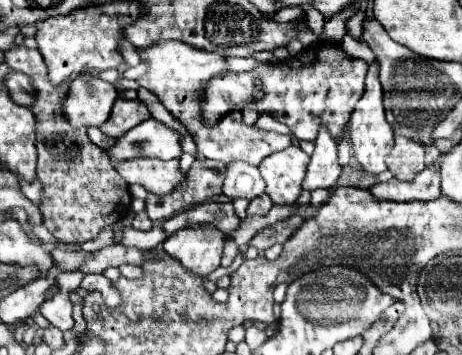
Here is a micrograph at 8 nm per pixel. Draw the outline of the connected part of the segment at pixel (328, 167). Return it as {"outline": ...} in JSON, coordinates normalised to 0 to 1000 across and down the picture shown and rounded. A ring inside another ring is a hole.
{"outline":[[[697,361],[684,389],[684,417],[671,445],[654,530],[667,541],[675,541],[684,530],[714,535],[727,524],[736,485],[740,479],[732,468],[732,411],[727,411],[727,400],[719,400],[719,383],[710,377],[710,366]]]}

